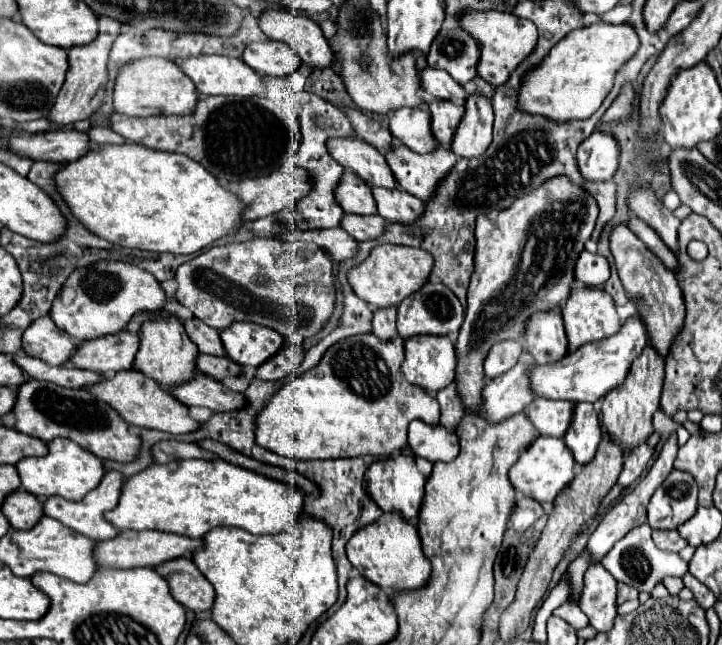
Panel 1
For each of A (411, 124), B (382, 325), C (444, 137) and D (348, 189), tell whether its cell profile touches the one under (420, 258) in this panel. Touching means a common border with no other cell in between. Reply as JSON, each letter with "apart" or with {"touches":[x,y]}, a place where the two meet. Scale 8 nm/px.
{"A":"apart","B":{"touches":[387,307]},"C":"apart","D":"apart"}

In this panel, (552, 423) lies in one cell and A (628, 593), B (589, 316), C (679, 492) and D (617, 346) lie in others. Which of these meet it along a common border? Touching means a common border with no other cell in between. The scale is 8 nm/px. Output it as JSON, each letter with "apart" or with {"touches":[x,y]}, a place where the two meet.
{"A":"apart","B":"apart","C":"apart","D":{"touches":[556,399]}}

